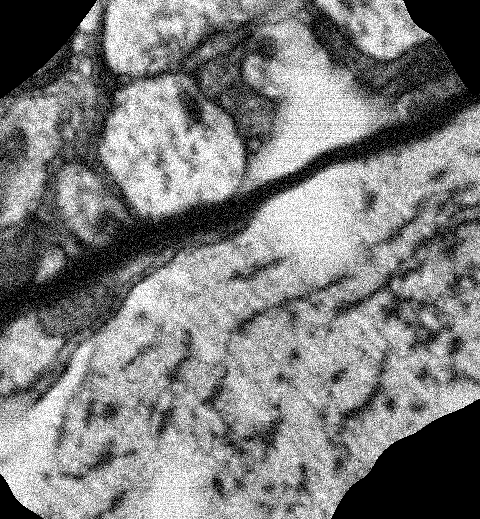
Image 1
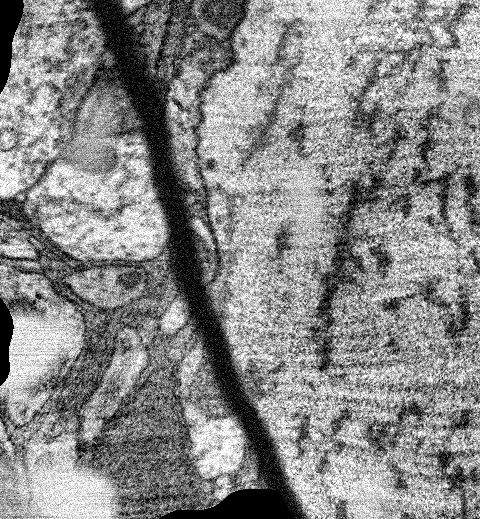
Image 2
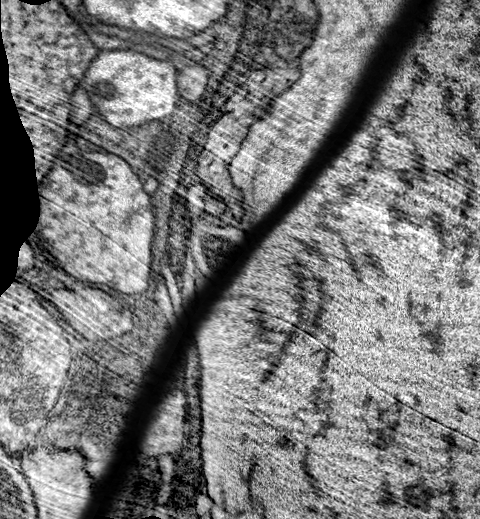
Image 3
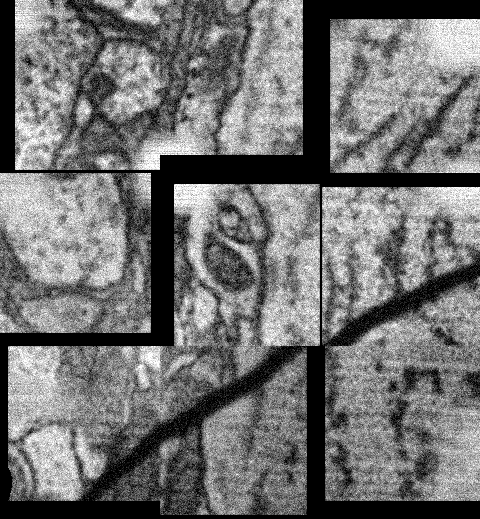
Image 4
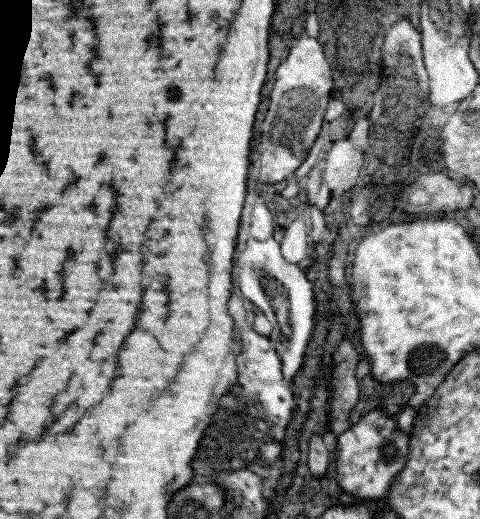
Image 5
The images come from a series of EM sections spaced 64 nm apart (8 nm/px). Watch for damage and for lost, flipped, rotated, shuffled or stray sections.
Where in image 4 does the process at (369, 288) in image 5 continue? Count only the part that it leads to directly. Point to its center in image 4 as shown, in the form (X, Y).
(66, 221)

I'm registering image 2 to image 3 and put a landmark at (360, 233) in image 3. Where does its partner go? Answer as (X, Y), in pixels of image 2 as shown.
(373, 243)

